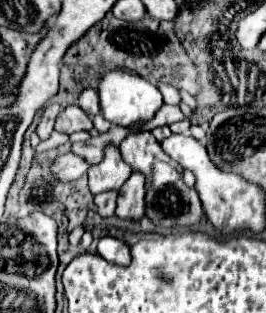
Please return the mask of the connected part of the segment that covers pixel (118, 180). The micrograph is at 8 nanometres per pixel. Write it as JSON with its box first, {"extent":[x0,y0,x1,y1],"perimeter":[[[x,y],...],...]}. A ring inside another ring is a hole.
{"extent":[88,146,132,192],"perimeter":[[[116,146],[104,148],[104,158],[100,164],[90,166],[88,180],[90,180],[90,192],[106,192],[106,190],[120,190],[120,186],[128,180],[132,174],[132,168],[122,160]]]}

